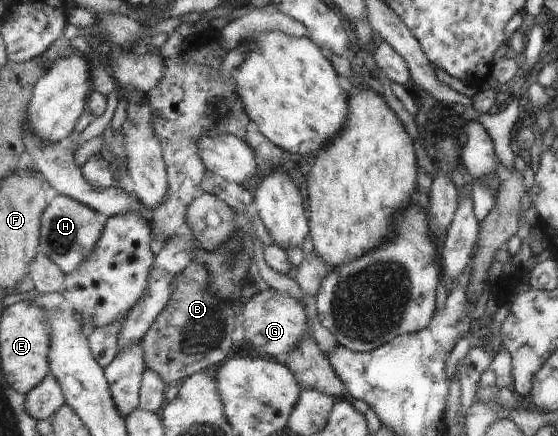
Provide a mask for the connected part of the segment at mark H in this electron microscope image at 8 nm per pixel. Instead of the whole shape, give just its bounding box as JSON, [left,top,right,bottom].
[40,193,105,273]

